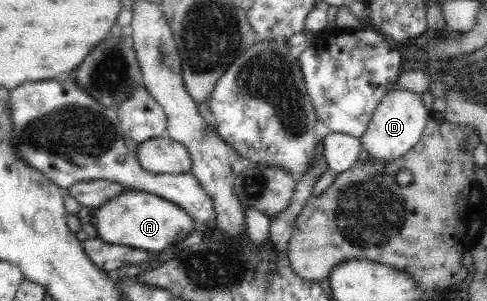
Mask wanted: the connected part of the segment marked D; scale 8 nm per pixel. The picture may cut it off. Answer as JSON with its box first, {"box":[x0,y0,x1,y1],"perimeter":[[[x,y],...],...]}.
{"box":[359,85,429,163],"perimeter":[[[394,85],[394,89],[386,93],[386,96],[382,98],[382,102],[378,104],[365,132],[362,134],[362,137],[359,138],[361,152],[364,151],[369,159],[376,161],[376,163],[394,162],[404,156],[404,154],[408,154],[420,141],[429,118],[429,112],[427,112],[427,109],[424,107],[423,98],[420,94],[406,92],[406,90],[395,90]]]}

